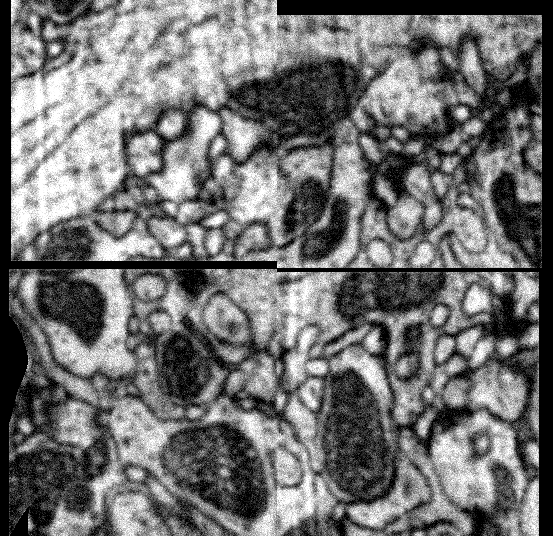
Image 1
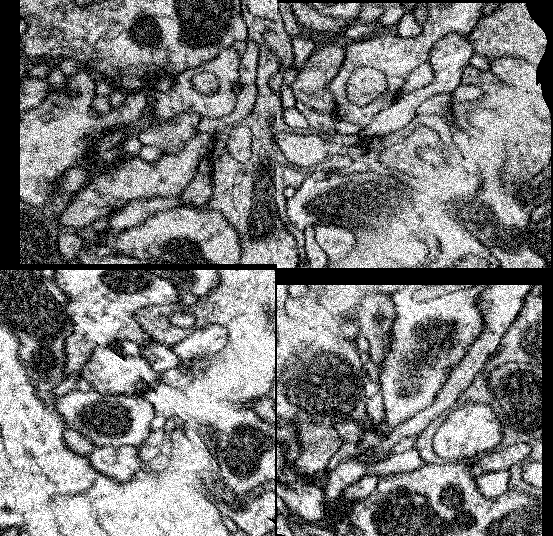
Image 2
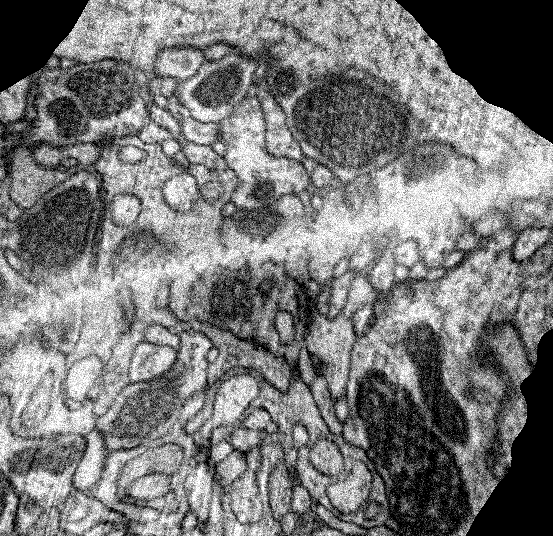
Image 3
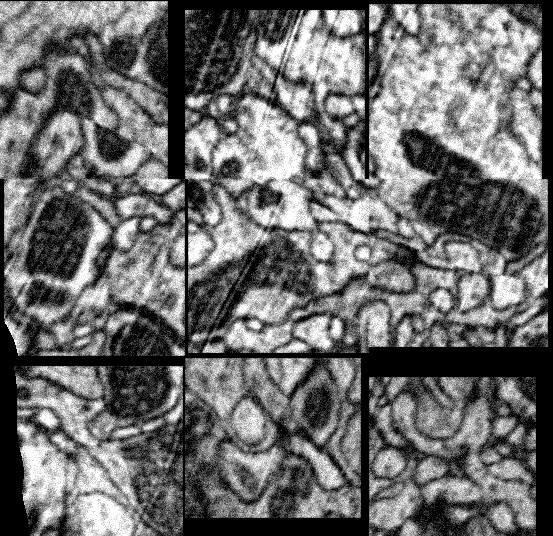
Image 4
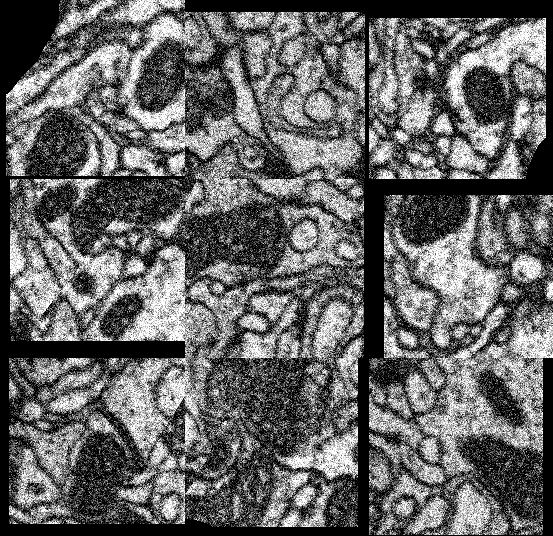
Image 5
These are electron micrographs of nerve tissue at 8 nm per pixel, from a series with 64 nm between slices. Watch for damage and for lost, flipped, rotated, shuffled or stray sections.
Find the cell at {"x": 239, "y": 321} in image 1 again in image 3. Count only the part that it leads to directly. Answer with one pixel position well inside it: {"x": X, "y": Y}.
{"x": 124, "y": 208}

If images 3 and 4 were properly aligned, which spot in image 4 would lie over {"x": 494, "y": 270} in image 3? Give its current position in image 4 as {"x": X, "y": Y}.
{"x": 406, "y": 49}

